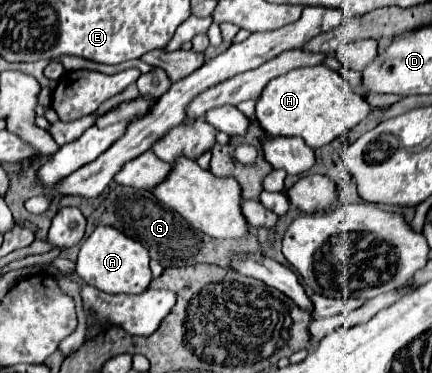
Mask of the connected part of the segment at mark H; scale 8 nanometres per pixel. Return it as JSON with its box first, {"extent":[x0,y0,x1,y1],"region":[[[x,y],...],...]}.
{"extent":[256,65,370,149],"region":[[[326,65],[298,67],[270,81],[256,101],[256,119],[266,133],[274,137],[302,137],[312,149],[330,143],[342,133],[350,131],[370,115],[366,99],[352,93],[350,85]]]}

